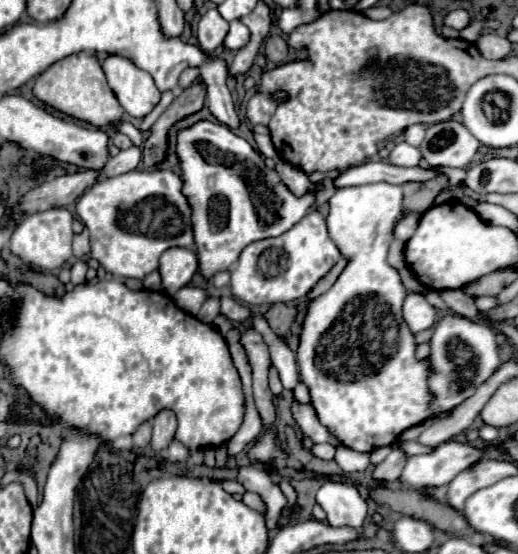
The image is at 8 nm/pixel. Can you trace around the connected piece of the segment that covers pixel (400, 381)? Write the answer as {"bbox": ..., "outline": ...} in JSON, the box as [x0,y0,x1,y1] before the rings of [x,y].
{"bbox":[299,182,435,452],"outline":[[[387,182],[339,188],[331,196],[327,230],[349,262],[339,274],[337,282],[325,294],[309,300],[299,334],[299,376],[309,388],[317,418],[341,446],[357,452],[371,452],[381,446],[391,446],[403,430],[421,424],[431,414],[431,402],[435,398],[427,386],[427,378],[431,374],[429,358],[415,358],[415,336],[407,328],[401,314],[401,306],[407,296],[405,286],[401,284],[399,272],[387,262],[387,250],[393,240],[401,200],[401,186]]]}

